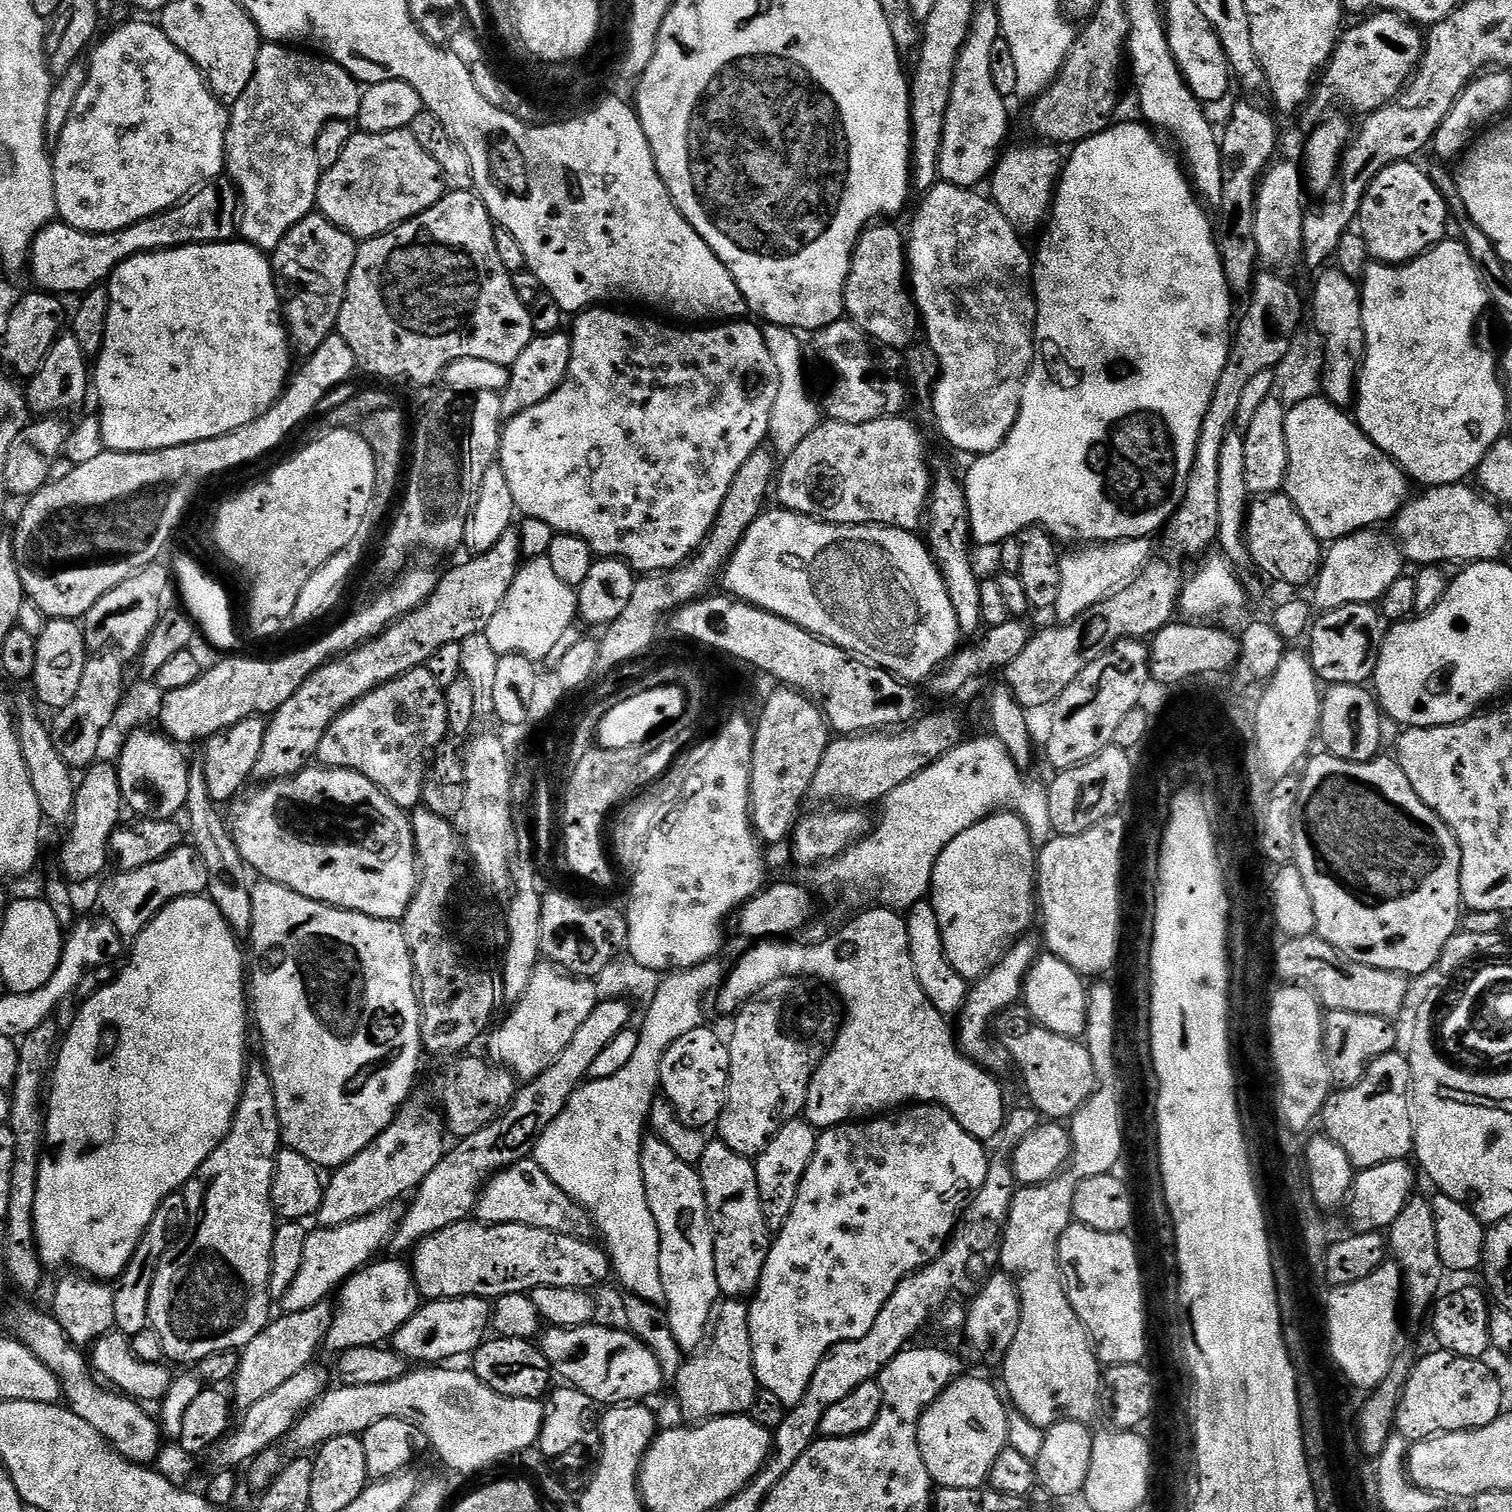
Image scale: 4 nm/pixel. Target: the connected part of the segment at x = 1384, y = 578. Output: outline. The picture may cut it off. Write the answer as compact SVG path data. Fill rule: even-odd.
M1364 529L1354 535L1333 541L1325 551L1320 573L1314 582L1313 607L1317 611L1338 609L1346 604L1374 604L1403 575L1404 559L1399 545L1391 537L1379 536L1379 531Z

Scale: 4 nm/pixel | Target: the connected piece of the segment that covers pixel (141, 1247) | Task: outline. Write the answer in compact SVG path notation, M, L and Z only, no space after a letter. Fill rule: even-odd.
M183 1191L170 1194L158 1206L154 1218L150 1218L150 1222L146 1226L146 1234L142 1234L142 1238L130 1258L130 1262L126 1262L126 1270L122 1270L122 1274L115 1281L115 1331L126 1334L131 1338L142 1334L142 1330L150 1327L148 1323L148 1319L150 1318L150 1290L154 1290L154 1274L158 1274L158 1266L162 1262L162 1258L167 1254L174 1237L187 1223L188 1207L186 1206L186 1198Z

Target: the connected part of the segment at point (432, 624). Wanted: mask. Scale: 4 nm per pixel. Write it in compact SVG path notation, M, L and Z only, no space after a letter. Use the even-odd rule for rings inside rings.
M509 530L502 534L500 541L492 547L488 552L482 552L473 555L472 560L468 560L465 564L460 564L457 568L452 568L447 573L441 575L438 586L434 590L434 594L430 594L430 598L422 605L418 606L410 614L406 614L401 620L396 620L392 623L385 632L378 634L373 640L367 640L365 644L359 644L354 650L350 650L344 656L337 656L335 660L331 660L329 664L324 664L318 670L314 670L314 674L310 674L310 678L306 678L306 682L302 682L302 686L298 686L298 690L294 690L294 694L290 694L290 698L286 698L286 702L282 702L282 706L277 712L271 713L270 719L267 721L268 729L262 738L262 754L258 754L258 762L254 765L254 777L257 781L267 782L270 780L284 780L288 776L297 776L303 768L309 767L310 761L315 757L318 750L318 742L322 742L322 734L326 734L326 730L330 730L330 726L337 718L342 715L349 706L357 704L361 698L367 693L372 692L375 688L381 688L386 682L398 679L399 676L404 676L408 672L413 672L416 668L425 667L430 658L430 654L434 654L434 650L438 650L438 646L446 646L447 644L458 644L470 634L475 632L483 632L484 625L488 623L488 619L496 613L496 607L502 603L505 594L510 590L510 586L516 577L516 569L522 563L522 553L520 550L520 537L515 531Z

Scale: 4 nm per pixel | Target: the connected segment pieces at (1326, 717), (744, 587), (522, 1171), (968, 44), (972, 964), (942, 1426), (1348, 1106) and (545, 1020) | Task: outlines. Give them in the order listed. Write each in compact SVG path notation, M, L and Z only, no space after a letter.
M1334 684L1323 689L1321 698L1320 698L1320 723L1318 731L1318 740L1319 743L1324 743L1323 751L1329 756L1334 758L1342 758L1346 762L1370 762L1375 760L1377 756L1381 755L1382 752L1382 722L1380 717L1382 715L1382 709L1373 693L1369 691L1367 687L1363 684Z
M779 506L773 507L774 510L765 510L761 512L758 519L753 522L753 524L748 527L746 534L742 538L740 545L734 550L734 554L728 560L728 565L725 566L722 573L722 584L725 584L727 591L731 593L739 601L747 601L749 604L752 604L756 608L761 608L763 611L772 612L774 615L778 615L783 619L790 621L790 623L797 624L798 627L801 627L802 630L808 631L810 635L820 637L822 640L827 640L828 643L838 646L842 651L851 654L853 657L859 658L867 663L876 665L877 668L884 668L887 672L892 673L897 680L909 685L917 686L923 682L931 681L932 677L936 675L937 671L944 667L953 656L956 655L958 649L962 644L962 633L960 627L958 626L958 618L954 614L954 606L950 602L950 594L946 590L946 582L942 578L940 573L940 568L936 565L936 559L932 557L931 552L928 551L928 545L923 539L919 540L919 535L916 532L907 532L901 528L885 528L879 524L853 524L851 526L846 524L823 524L821 520L813 520L810 516L804 516L800 512L790 512L787 508L781 508Z
M532 1158L520 1160L497 1172L485 1184L476 1202L474 1216L481 1224L521 1224L567 1236L587 1233L584 1231L590 1228L588 1213L573 1203Z
M981 3L972 18L972 25L968 30L960 57L956 63L952 89L950 90L950 104L946 110L946 124L942 134L940 147L939 179L945 184L953 184L959 188L975 189L976 184L982 185L991 177L1002 155L1004 138L1008 134L1008 108L1006 98L994 90L994 74L990 74L990 50L994 50L994 42L1001 39L1000 15L996 13L995 3Z
M996 812L993 816L987 816L986 819L970 826L970 830L962 830L962 834L958 834L958 838L954 838L954 842L950 842L944 847L942 854L932 867L930 903L934 914L938 914L938 926L942 930L942 946L946 950L946 958L950 962L950 966L954 966L954 970L958 970L958 974L962 974L962 978L969 982L975 982L985 976L1002 959L1004 953L1027 933L1024 931L1031 926L1032 919L1037 919L1038 916L1038 885L1036 883L1038 848L1037 845L1032 845L1032 836L1028 833L1028 828L1024 825L1021 816L1015 812Z
M961 1374L951 1380L942 1394L934 1398L934 1402L926 1409L918 1426L918 1450L922 1454L922 1462L926 1462L926 1470L932 1475L939 1487L946 1486L978 1486L988 1484L988 1475L998 1460L998 1454L1008 1447L1008 1423L1006 1422L1006 1406L1002 1398L998 1398L996 1384L983 1380L980 1376Z
M1403 1051L1387 1052L1382 1054L1366 1070L1362 1082L1358 1082L1349 1088L1341 1088L1333 1091L1324 1104L1322 1113L1323 1131L1342 1150L1346 1150L1346 1158L1350 1158L1353 1169L1363 1170L1373 1168L1382 1162L1394 1162L1411 1157L1416 1142L1416 1129L1414 1127L1414 1104L1410 1099L1412 1091L1412 1067L1407 1055Z
M537 963L536 969L530 974L528 985L519 993L517 1000L520 1001L509 1010L508 1017L500 1025L497 1023L491 1029L487 1037L487 1059L507 1069L521 1081L534 1079L550 1061L558 1058L574 1030L578 1030L578 1026L586 1022L590 1010L594 1010L598 995L592 989L592 984L591 979L577 978L557 968L555 964Z

